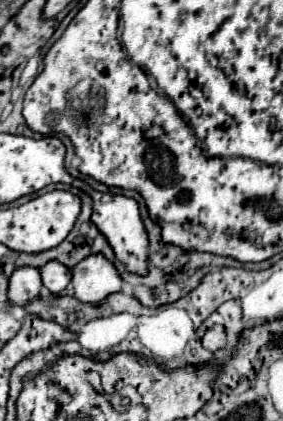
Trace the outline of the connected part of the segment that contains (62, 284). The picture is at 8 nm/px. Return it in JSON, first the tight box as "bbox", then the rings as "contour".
{"bbox":[39,262,71,296],"contour":[[[49,262],[39,272],[41,272],[43,286],[53,296],[65,296],[67,294],[67,284],[71,282],[71,270],[69,268],[61,266],[59,262]]]}

